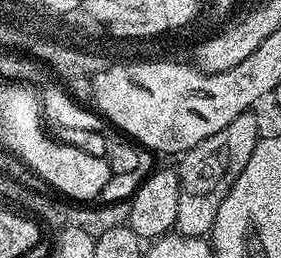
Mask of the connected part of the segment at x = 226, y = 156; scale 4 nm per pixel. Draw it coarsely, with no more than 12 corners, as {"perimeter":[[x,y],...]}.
{"perimeter":[[242,112],[182,153],[175,228],[206,237],[260,140]]}

